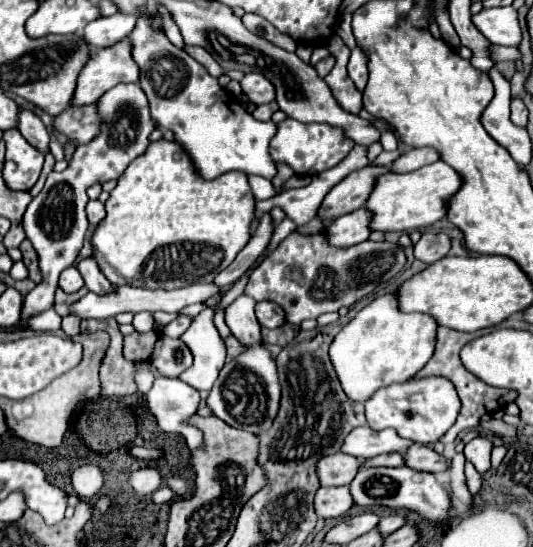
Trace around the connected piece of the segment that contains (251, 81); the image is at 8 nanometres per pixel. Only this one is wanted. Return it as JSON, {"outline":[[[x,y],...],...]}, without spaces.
{"outline":[[[245,74],[239,84],[243,94],[257,106],[275,100],[275,86],[263,74]]]}

